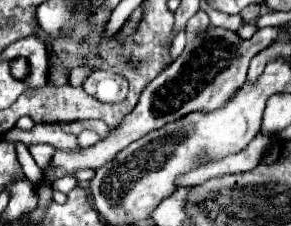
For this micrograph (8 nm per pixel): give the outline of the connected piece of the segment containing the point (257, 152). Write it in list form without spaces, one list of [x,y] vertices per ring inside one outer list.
[[[256,136],[242,152],[234,154],[234,156],[228,156],[224,160],[218,160],[206,168],[200,168],[200,170],[194,170],[190,172],[190,176],[186,174],[184,178],[180,178],[180,186],[194,186],[194,184],[204,184],[206,180],[210,178],[218,178],[218,176],[224,176],[224,174],[240,174],[240,172],[250,172],[258,166],[258,162],[262,160],[266,148],[270,146],[270,138],[268,136]]]

